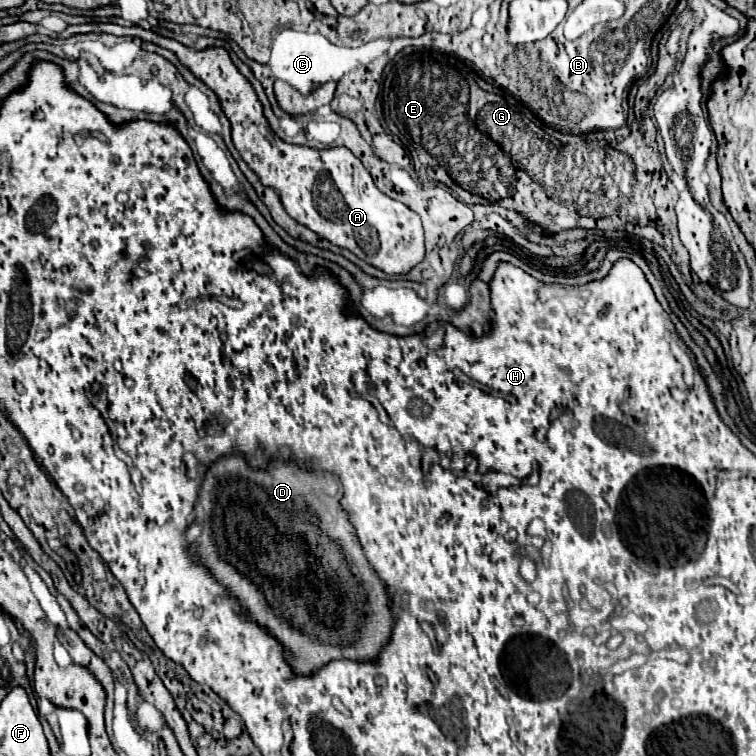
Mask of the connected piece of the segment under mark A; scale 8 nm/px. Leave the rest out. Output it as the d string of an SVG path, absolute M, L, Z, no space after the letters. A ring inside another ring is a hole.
M127 30L127 36L141 38L143 42L151 42L175 52L179 62L215 92L223 114L231 122L231 138L237 152L259 176L261 184L273 188L279 194L285 212L293 220L307 226L327 242L351 250L357 258L389 276L407 274L425 258L419 216L403 202L385 196L373 184L361 160L355 158L347 148L313 150L305 146L291 146L279 140L271 132L251 84L239 74L223 48L207 48L201 52L179 44L177 40L163 38L151 30L143 30L141 34Z

